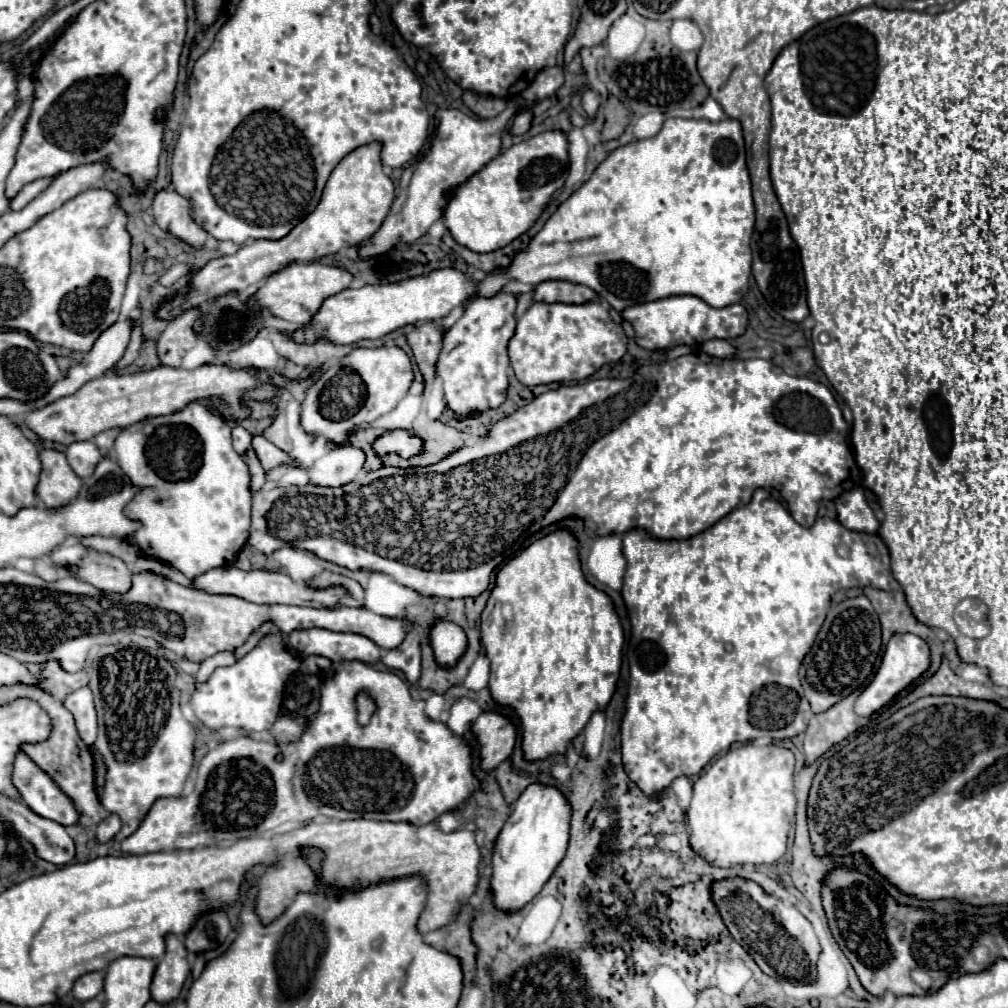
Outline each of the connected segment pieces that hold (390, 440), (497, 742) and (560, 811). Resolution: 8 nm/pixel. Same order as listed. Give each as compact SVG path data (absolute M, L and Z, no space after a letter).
M396 428L396 430L388 430L382 436L378 436L372 444L374 452L378 456L386 456L386 454L398 454L400 458L412 458L424 452L424 442L420 436L416 436L410 430L404 428Z
M492 710L482 712L472 724L472 732L482 748L480 754L482 754L482 768L484 770L496 768L514 750L516 726L504 714L498 714Z
M542 782L530 784L512 804L512 812L496 840L492 854L492 890L500 910L520 910L552 876L566 854L572 808L564 792Z

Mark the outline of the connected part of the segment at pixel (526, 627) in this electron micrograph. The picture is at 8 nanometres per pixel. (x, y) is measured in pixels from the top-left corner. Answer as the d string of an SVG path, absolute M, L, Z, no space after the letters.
M556 530L534 540L496 574L496 586L482 612L482 642L490 658L492 698L516 710L524 728L524 756L538 760L550 754L566 754L568 744L586 726L594 710L604 710L616 688L624 634L612 598L584 578L576 536L568 530Z

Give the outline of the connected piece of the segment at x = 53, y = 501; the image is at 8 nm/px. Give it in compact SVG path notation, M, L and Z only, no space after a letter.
M40 448L42 472L36 486L36 498L48 508L56 508L56 504L68 504L76 492L80 492L82 480L70 468L64 452Z

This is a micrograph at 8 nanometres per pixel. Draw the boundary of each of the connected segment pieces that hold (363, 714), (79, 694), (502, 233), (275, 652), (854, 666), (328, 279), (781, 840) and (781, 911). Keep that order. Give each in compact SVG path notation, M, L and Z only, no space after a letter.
M358 692L356 694L356 708L358 708L358 724L366 726L368 720L370 720L370 716L376 710L376 704L374 704L372 696L366 694L366 692Z
M88 686L74 690L72 694L68 694L64 698L64 706L72 712L76 728L80 738L90 746L96 740L96 732L98 732L98 724L96 724L96 710L92 704L92 692Z
M542 132L526 142L514 144L482 170L458 184L444 206L442 222L452 238L474 250L492 252L524 234L540 212L548 206L550 196L568 176L568 140L562 132Z
M276 632L264 636L234 666L218 668L210 676L210 680L196 684L190 696L190 706L196 718L212 730L224 726L238 726L256 732L266 732L272 726L272 720L276 720L278 716L284 680L298 668L300 668L300 656L290 648L286 634Z
M866 596L848 598L828 610L828 616L800 666L804 696L814 714L822 714L854 690L862 688L880 654L880 622Z
M294 262L270 274L266 282L250 296L250 300L270 310L274 316L302 326L312 318L316 308L320 308L320 304L324 302L324 296L334 296L336 292L342 292L344 288L350 286L350 282L352 282L352 274L342 268L324 266L320 262L310 262L310 264Z
M742 744L720 756L694 782L688 816L690 844L714 866L772 864L786 852L796 798L792 788L794 754L778 744Z
M746 878L716 880L710 884L710 896L734 940L744 946L764 974L798 982L814 978L820 944L808 918L794 906L766 894L756 882Z

